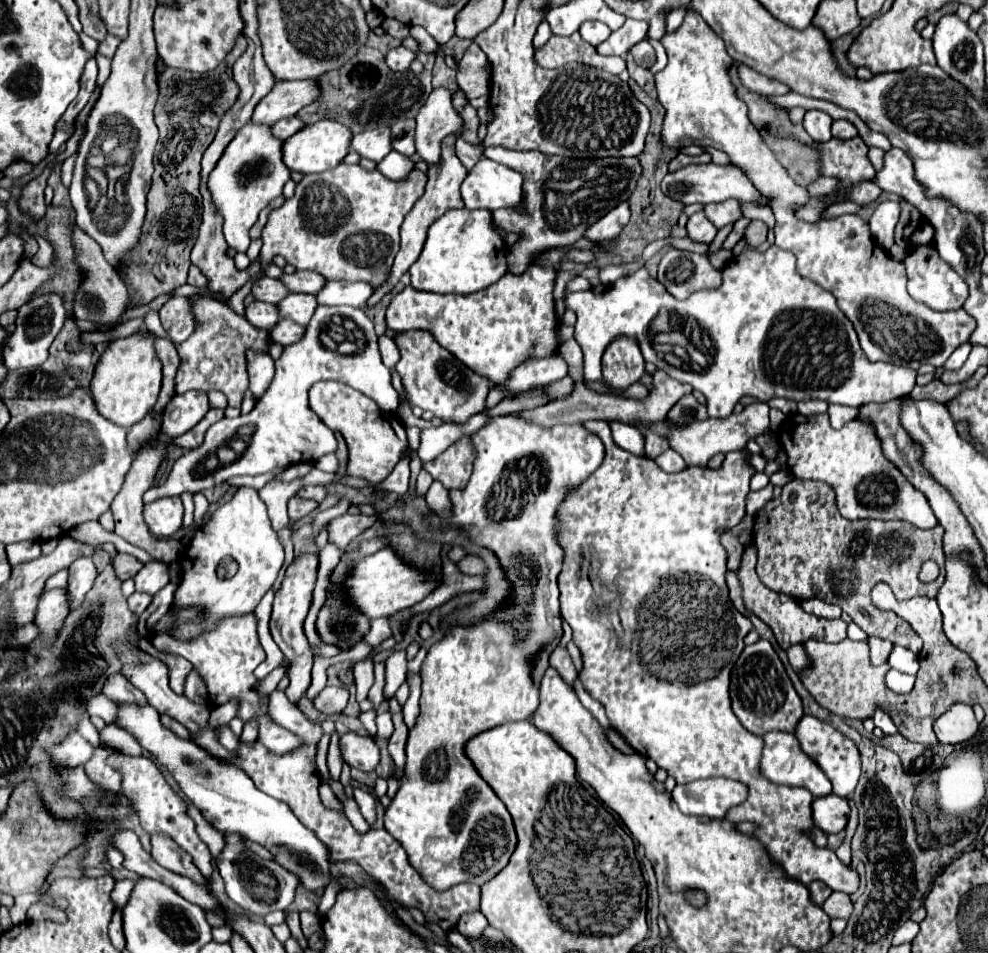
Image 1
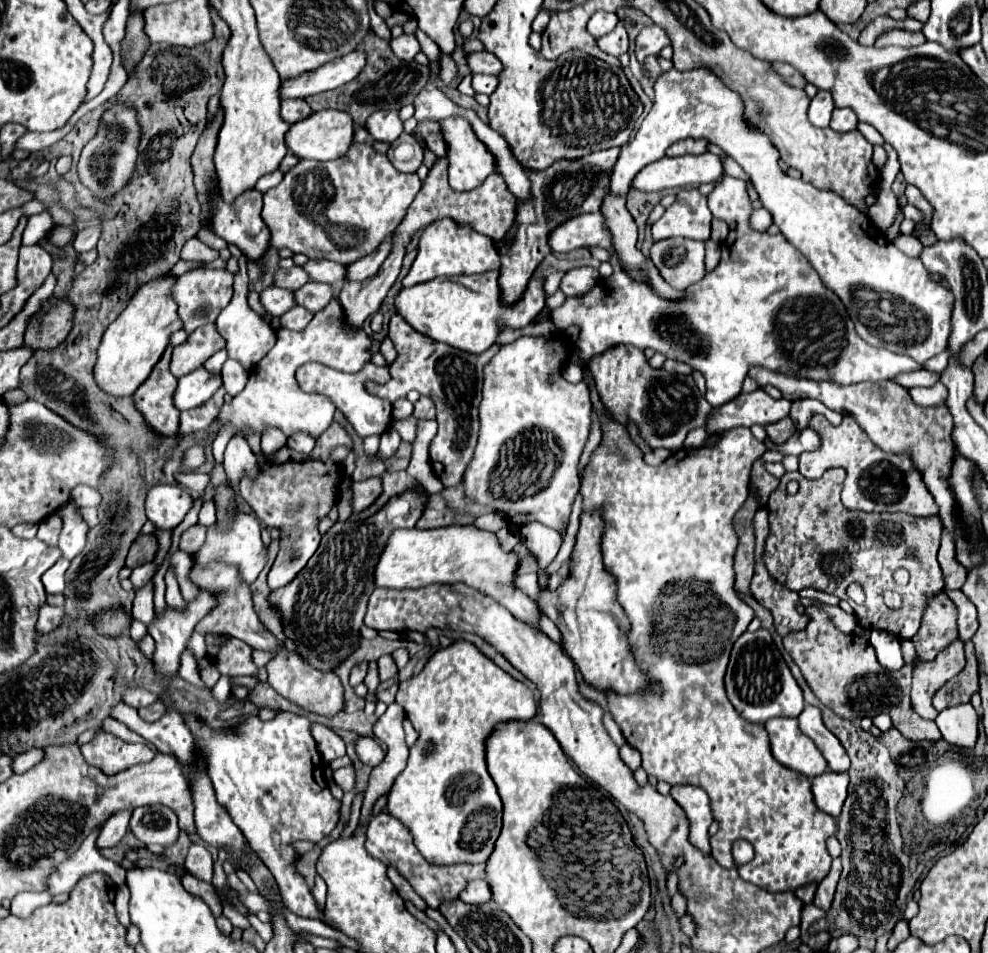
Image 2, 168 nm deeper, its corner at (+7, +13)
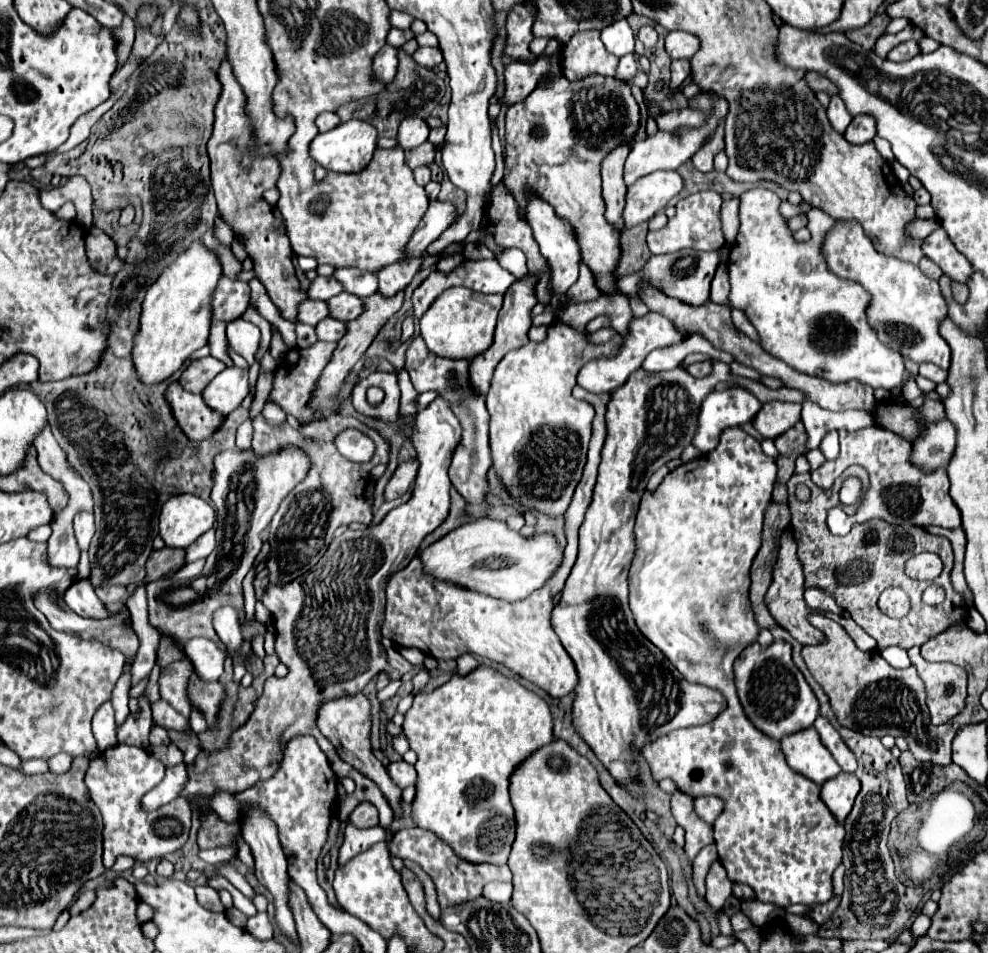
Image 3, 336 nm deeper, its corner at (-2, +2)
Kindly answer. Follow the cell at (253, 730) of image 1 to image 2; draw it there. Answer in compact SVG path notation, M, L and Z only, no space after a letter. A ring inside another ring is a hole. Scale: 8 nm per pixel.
M237 638L227 642L217 654L215 666L219 672L237 672L239 676L257 676L259 668L251 662L253 648Z

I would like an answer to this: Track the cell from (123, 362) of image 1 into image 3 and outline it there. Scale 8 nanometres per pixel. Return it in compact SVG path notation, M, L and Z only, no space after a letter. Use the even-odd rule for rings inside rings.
M202 239L194 241L186 253L168 265L158 281L154 281L142 303L140 331L132 349L134 367L146 385L160 383L176 373L184 361L208 343L212 323L212 293L222 277L222 263L214 251L204 247Z

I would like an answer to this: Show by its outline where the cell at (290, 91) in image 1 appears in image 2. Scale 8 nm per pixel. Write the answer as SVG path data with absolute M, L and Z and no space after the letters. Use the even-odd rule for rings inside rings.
M357 48L351 54L331 60L329 64L313 72L305 72L299 74L297 78L281 80L279 94L281 98L305 98L311 94L333 90L353 80L363 70L363 66L365 66L365 52Z

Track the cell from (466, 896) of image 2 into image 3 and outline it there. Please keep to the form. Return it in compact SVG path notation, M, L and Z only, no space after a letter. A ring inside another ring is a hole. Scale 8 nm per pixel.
M488 883L484 887L484 897L496 903L508 903L512 897L512 883Z

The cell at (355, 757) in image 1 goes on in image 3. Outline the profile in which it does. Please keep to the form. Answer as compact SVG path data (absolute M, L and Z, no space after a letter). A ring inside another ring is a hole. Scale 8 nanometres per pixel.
M400 761L400 763L390 763L388 765L388 771L390 771L390 777L392 781L400 787L400 789L406 789L406 787L416 787L416 769L412 765L408 765L406 761Z

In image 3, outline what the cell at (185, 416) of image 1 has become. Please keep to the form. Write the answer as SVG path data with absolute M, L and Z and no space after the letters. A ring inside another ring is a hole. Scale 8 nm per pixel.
M228 367L214 377L214 381L204 389L202 397L214 411L228 415L236 407L240 407L248 393L250 393L248 369Z

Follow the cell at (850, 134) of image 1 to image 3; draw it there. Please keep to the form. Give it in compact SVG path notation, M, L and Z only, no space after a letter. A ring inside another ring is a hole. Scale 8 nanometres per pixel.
M866 113L864 115L856 115L852 119L852 123L848 125L844 137L850 143L858 143L858 145L872 141L876 137L876 121L874 121L874 117L870 117Z

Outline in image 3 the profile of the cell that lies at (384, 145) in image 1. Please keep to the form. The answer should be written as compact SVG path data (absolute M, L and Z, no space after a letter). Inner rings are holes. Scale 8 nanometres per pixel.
M406 117L400 123L398 143L402 149L414 149L428 139L428 133L430 133L430 127L422 117L420 119L418 117Z

